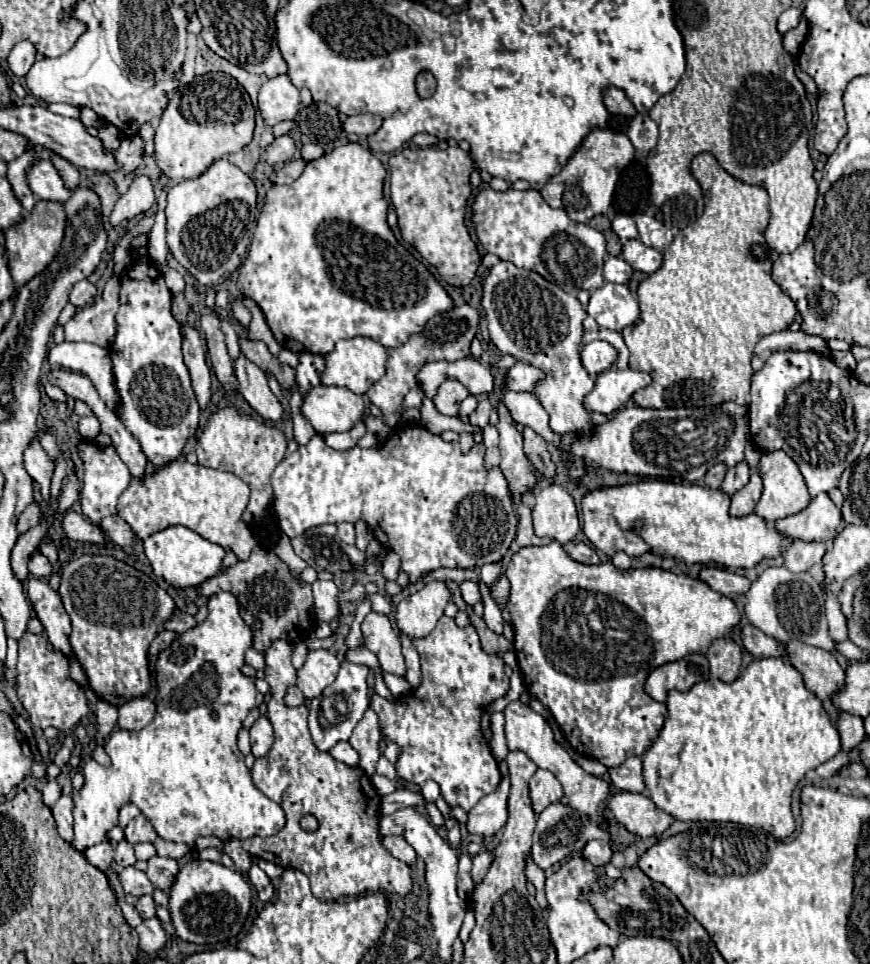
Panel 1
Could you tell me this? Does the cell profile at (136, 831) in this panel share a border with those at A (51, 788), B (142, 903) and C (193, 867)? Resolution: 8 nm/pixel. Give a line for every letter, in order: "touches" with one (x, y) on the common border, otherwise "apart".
A: apart
B: apart
C: apart

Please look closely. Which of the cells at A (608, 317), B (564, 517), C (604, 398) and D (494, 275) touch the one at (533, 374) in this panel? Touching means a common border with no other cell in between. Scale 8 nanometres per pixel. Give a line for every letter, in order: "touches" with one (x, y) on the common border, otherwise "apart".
A: apart
B: apart
C: apart
D: touches (536, 368)

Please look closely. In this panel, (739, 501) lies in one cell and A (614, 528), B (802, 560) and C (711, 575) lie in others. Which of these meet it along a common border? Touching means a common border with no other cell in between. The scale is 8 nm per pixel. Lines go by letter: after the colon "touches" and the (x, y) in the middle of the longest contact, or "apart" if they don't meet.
A: touches (736, 516)
B: apart
C: apart

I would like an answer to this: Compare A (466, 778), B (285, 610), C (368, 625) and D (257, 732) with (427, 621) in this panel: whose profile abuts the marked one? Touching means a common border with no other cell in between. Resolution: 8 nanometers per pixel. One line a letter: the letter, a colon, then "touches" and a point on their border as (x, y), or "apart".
A: touches (430, 631)
B: apart
C: touches (393, 626)
D: apart

